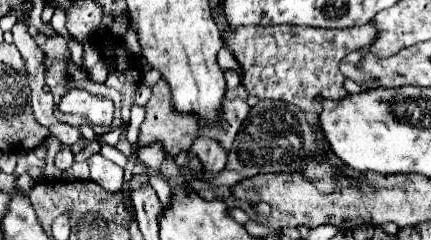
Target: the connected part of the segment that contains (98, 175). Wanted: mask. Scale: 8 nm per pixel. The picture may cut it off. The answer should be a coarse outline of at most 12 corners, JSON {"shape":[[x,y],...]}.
{"shape":[[102,154],[88,158],[92,180],[108,192],[118,192],[124,170]]}

